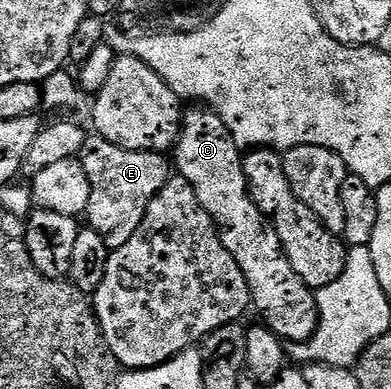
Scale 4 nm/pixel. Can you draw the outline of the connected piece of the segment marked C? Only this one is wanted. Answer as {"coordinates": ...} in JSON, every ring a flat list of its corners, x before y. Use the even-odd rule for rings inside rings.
{"coordinates":[[193,108,197,109,184,110,181,134,177,136,177,144,171,153,176,172,183,179,187,179,187,183,191,183,191,188,195,190,195,199,199,199,203,211,211,215,223,247,227,247,231,259,239,263,239,271,243,271,247,279,252,308,255,313,257,309,258,315,261,316,258,318,275,336,286,343,308,341,317,329,317,298,314,290,310,289,307,283,303,283,299,275,295,275,295,267,291,267,283,251,283,243,279,243,279,235,275,235,275,227,265,218,263,211,255,207,247,187,247,175,243,171,243,150,235,143,231,131,227,131,227,123,223,123,223,119,219,119,217,112,211,108]]}

